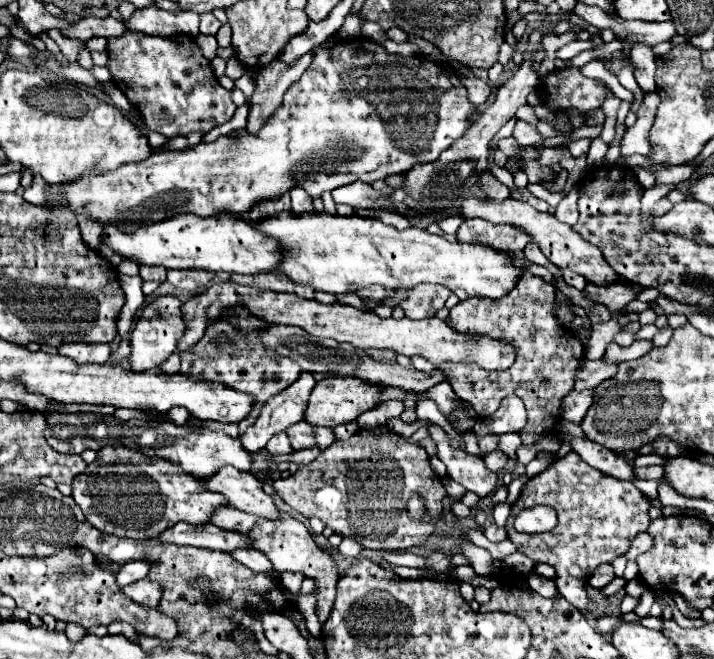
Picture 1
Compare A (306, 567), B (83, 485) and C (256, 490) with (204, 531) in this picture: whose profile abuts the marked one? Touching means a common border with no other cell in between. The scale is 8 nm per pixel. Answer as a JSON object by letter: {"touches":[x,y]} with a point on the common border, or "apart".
{"A":{"touches":[234,531]},"B":{"touches":[183,522]},"C":"apart"}

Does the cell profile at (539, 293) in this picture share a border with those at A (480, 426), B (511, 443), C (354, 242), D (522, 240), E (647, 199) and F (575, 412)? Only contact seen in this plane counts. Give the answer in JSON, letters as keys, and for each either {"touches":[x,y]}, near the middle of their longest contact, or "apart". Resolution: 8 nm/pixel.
{"A":{"touches":[522,403]},"B":{"touches":[521,438]},"C":{"touches":[494,299]},"D":"apart","E":"apart","F":{"touches":[561,403]}}

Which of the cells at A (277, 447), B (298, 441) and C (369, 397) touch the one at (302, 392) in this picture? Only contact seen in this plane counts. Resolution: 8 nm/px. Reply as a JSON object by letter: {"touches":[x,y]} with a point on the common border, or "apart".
{"A":{"touches":[273,435]},"B":{"touches":[294,423]},"C":{"touches":[308,401]}}

